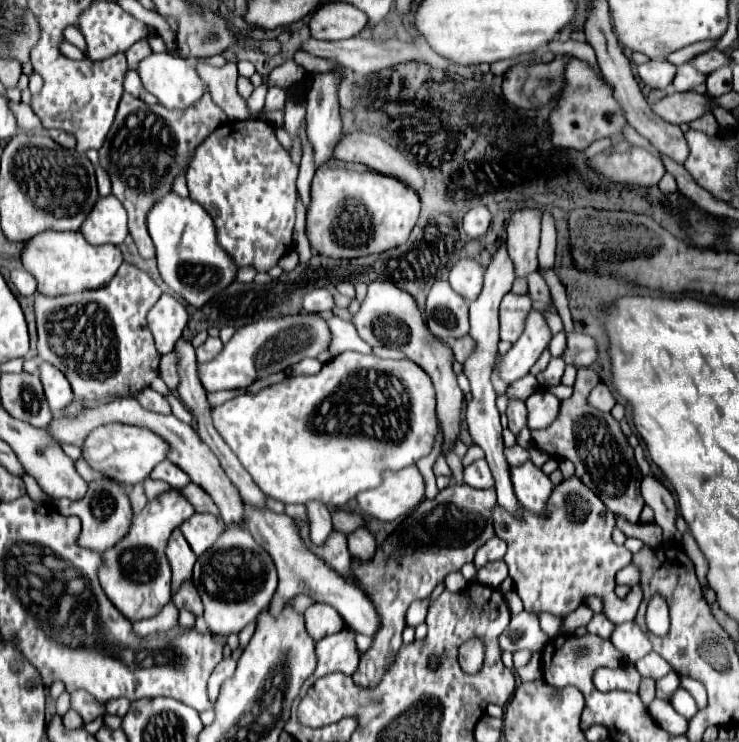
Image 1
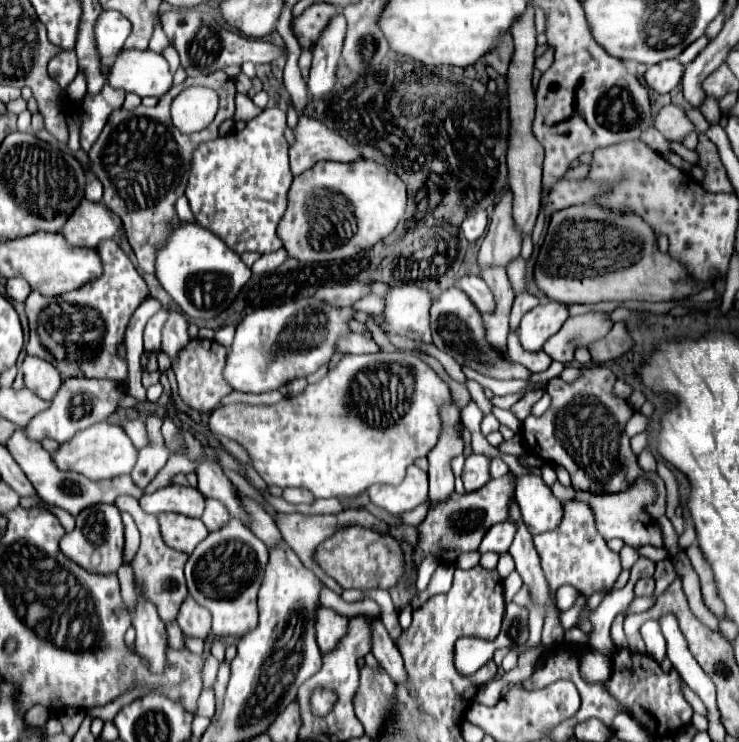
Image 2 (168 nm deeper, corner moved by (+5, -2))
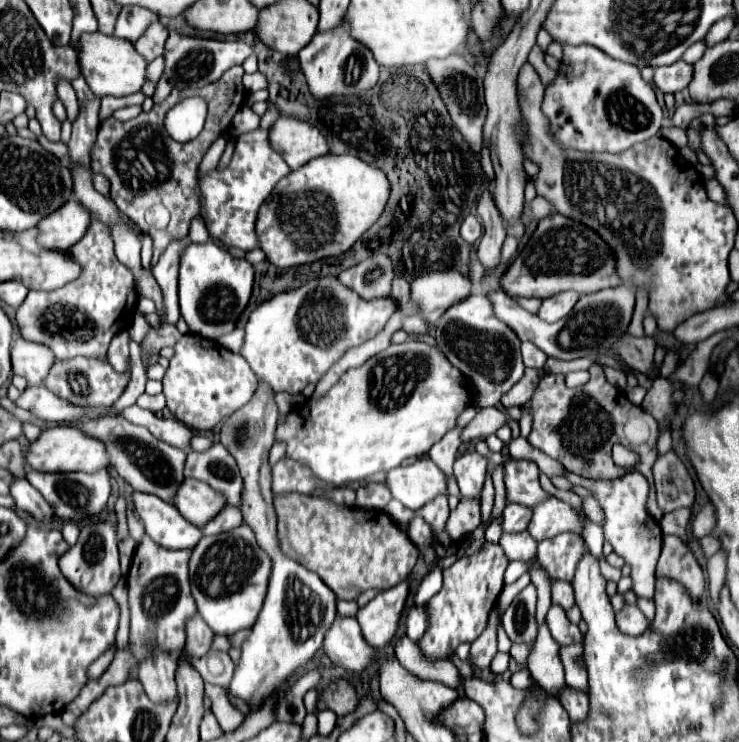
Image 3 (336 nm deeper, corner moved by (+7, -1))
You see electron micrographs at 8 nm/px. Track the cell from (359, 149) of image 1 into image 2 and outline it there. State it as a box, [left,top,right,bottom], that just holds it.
[290,118,360,176]

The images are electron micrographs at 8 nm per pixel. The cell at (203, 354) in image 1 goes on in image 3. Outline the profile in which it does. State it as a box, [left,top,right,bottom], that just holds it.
[162,333,258,431]

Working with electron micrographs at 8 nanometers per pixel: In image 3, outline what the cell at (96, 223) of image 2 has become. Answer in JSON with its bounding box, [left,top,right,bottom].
[40,199,92,251]

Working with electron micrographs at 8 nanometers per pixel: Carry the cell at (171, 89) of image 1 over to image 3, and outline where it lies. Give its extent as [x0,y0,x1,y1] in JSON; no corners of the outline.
[78,33,148,97]

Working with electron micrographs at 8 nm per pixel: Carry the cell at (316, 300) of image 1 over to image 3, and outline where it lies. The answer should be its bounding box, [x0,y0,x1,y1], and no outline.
[338,255,394,299]

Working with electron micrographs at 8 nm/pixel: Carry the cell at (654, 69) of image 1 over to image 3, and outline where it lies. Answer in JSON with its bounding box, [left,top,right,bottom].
[652,59,692,93]

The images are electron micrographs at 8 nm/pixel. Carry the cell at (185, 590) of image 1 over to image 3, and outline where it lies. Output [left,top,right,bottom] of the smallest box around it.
[186,615,212,657]

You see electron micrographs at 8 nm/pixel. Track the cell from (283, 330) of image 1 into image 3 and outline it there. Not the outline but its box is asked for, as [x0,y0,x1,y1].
[240,277,394,393]

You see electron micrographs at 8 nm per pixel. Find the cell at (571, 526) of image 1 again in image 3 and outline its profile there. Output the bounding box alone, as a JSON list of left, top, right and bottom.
[538,531,586,581]

